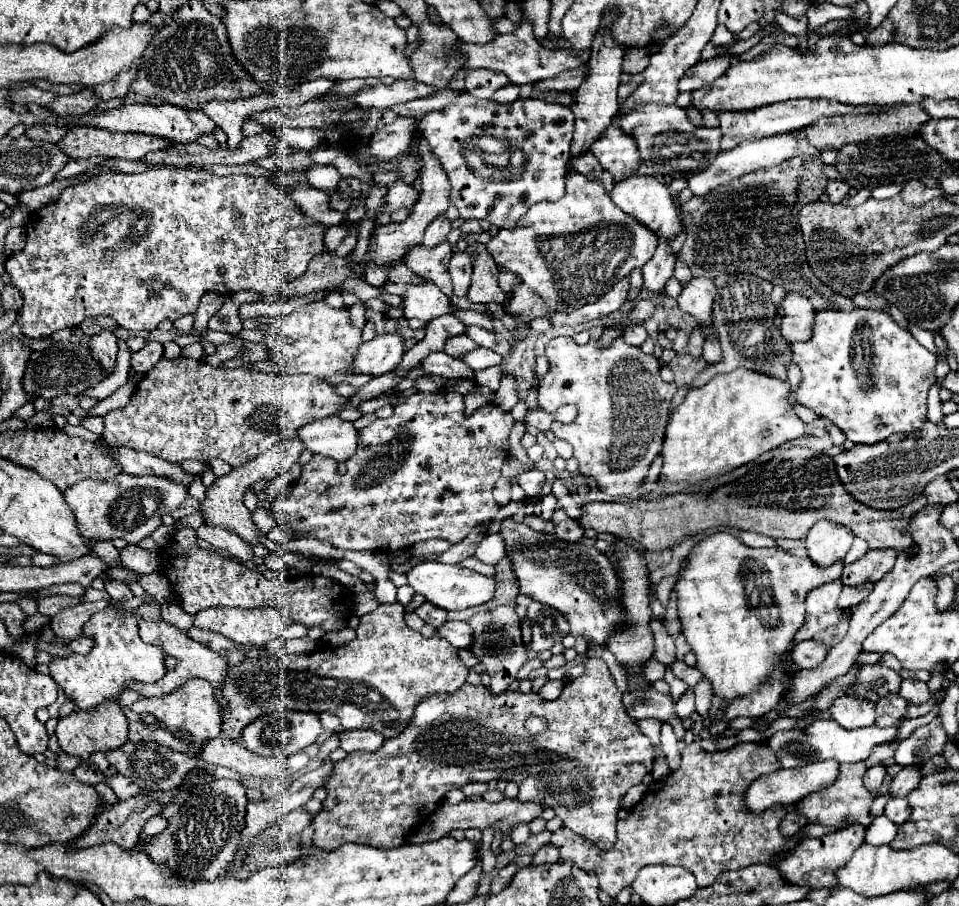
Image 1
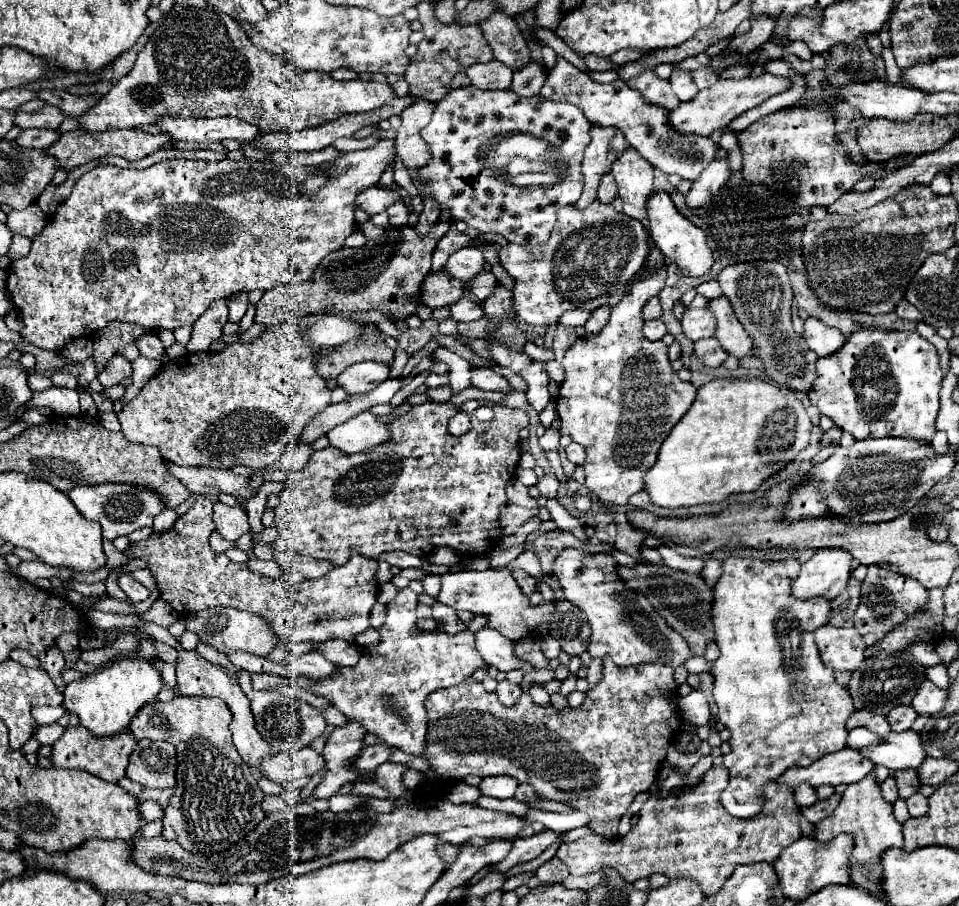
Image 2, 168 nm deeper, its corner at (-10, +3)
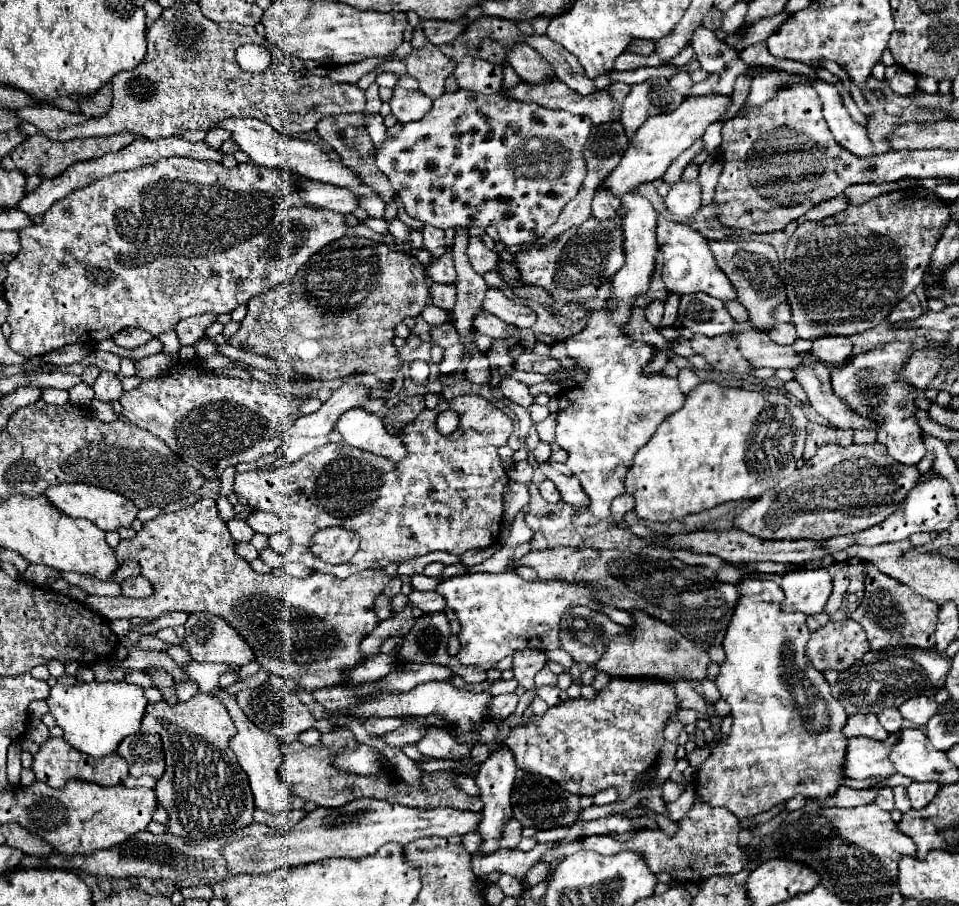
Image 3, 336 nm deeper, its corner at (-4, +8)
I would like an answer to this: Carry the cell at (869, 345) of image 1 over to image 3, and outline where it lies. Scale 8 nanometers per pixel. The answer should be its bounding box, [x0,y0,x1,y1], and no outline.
[830,341,926,465]

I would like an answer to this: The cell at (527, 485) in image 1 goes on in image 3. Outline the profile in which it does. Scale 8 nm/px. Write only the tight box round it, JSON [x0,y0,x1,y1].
[540,481,562,503]

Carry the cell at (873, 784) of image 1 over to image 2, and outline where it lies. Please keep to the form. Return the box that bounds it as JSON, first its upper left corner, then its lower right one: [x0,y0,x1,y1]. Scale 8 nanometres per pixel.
[880,776,898,802]

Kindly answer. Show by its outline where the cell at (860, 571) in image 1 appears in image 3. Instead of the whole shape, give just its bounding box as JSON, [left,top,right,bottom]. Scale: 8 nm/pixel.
[852,565,938,651]

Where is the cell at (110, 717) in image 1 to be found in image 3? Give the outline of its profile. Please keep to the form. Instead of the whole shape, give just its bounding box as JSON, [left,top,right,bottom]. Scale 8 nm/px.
[32,737,128,789]

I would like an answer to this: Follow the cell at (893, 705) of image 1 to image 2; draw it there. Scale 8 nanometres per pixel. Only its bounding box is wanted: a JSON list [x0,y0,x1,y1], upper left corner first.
[888,706,918,732]

